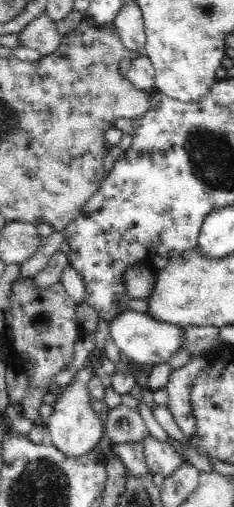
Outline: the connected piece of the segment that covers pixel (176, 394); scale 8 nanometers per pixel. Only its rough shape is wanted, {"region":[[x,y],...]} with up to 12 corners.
{"region":[[193,357],[170,373],[166,406],[182,433],[195,435],[194,381],[211,363]]}

